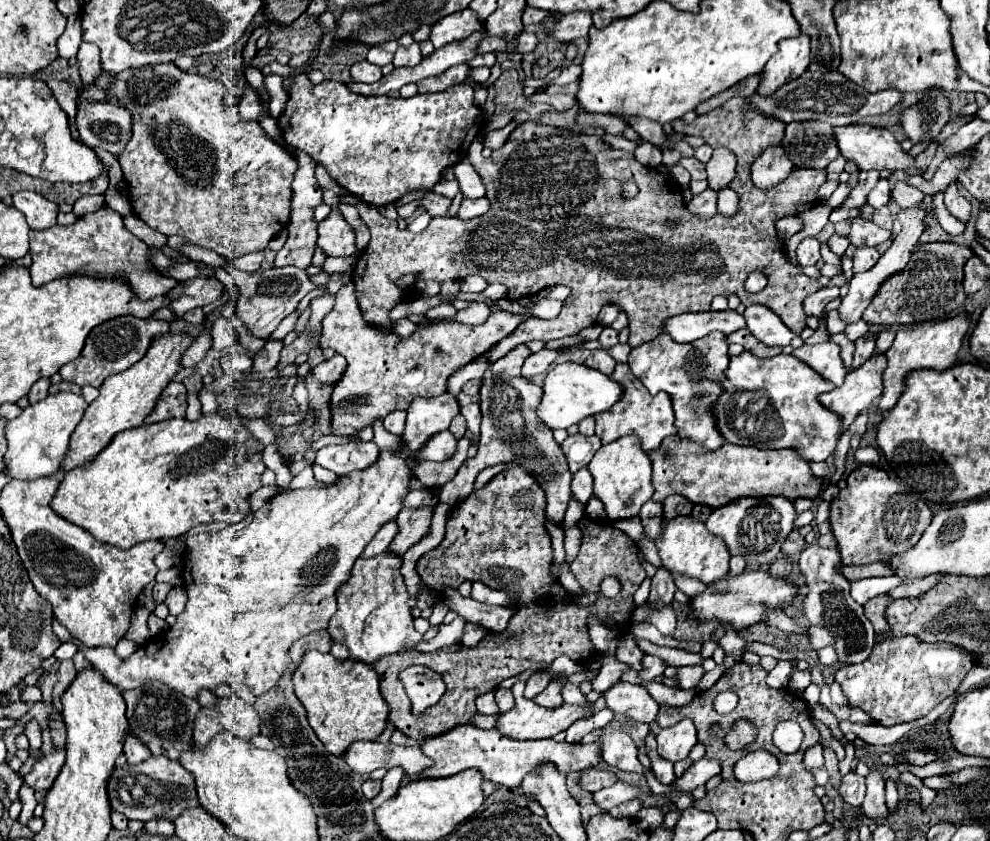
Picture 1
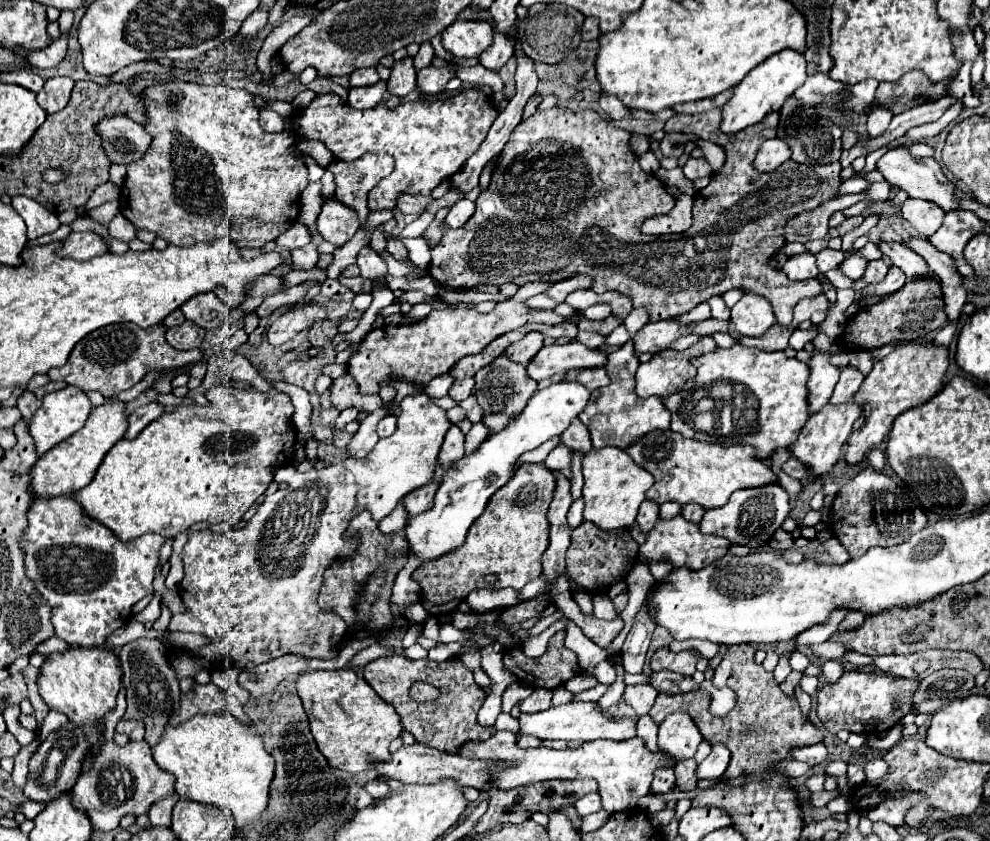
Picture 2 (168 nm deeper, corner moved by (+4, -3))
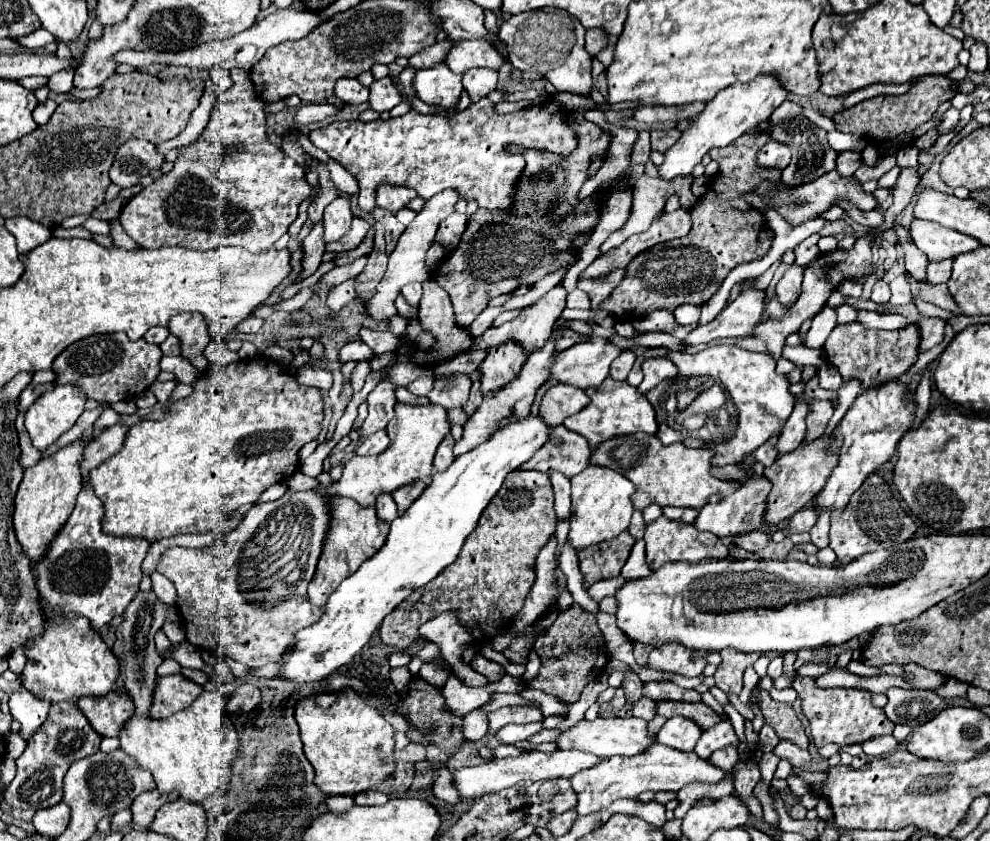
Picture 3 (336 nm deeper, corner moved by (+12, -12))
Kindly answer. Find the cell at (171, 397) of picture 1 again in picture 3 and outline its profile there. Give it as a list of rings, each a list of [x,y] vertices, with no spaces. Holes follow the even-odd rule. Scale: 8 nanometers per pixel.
[[[116,423],[108,427],[102,435],[92,439],[92,443],[86,447],[84,461],[82,461],[82,473],[88,477],[88,473],[98,467],[102,461],[114,457],[114,451],[118,451],[124,445],[128,427],[122,423]]]

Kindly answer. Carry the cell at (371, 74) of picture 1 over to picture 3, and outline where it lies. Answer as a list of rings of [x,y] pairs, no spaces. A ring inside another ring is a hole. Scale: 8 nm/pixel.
[[[356,77],[354,79],[338,79],[336,87],[334,87],[334,95],[342,103],[360,105],[360,103],[368,101],[368,87],[360,85],[360,81]]]

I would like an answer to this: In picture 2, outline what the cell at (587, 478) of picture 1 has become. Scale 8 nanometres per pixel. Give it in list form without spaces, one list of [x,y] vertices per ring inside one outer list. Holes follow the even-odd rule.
[[[582,498],[572,502],[572,508],[568,512],[568,526],[570,528],[576,528],[582,524]]]

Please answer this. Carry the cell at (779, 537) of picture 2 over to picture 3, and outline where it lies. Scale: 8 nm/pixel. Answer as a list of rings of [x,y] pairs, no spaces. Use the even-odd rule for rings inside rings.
[[[758,529],[758,531],[750,531],[750,533],[742,533],[734,539],[734,543],[750,553],[756,553],[756,551],[762,551],[766,545],[768,545],[770,537],[766,533],[766,529]]]

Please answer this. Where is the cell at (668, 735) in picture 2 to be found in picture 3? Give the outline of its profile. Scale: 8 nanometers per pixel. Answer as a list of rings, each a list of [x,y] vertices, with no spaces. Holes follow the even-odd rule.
[[[672,717],[658,731],[656,741],[666,747],[678,749],[678,751],[692,751],[696,747],[696,741],[700,739],[700,735],[702,735],[702,731],[694,721],[690,721],[686,717]]]

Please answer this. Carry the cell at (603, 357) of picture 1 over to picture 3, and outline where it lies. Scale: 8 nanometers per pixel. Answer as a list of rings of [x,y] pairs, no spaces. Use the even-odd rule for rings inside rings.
[[[556,383],[544,393],[540,403],[540,415],[542,419],[546,419],[546,423],[560,425],[566,417],[584,409],[588,401],[590,399],[586,391],[572,385]]]

